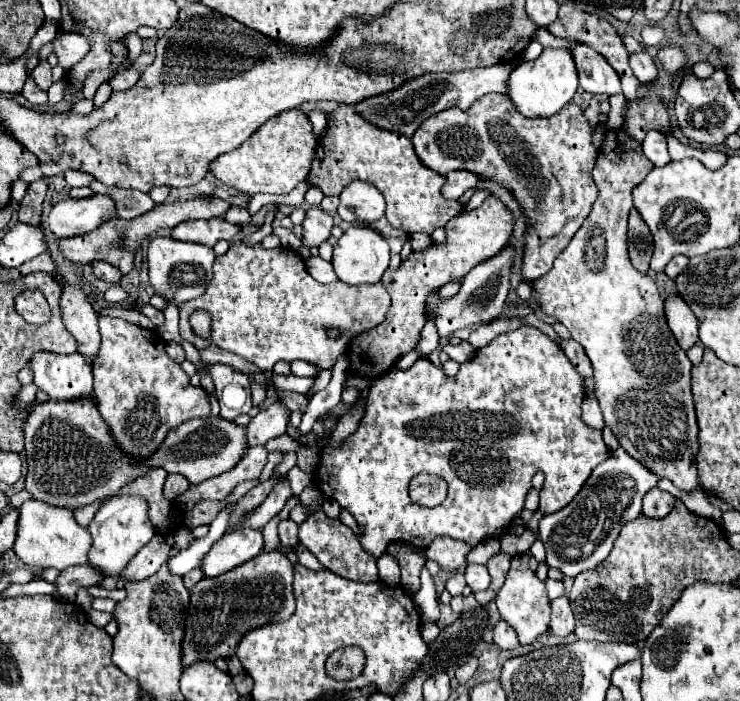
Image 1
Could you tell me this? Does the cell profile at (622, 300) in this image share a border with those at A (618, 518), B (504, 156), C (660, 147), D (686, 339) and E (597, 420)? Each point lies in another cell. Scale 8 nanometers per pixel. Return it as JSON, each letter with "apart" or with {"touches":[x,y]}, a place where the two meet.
{"A":{"touches":[638,462]},"B":{"touches":[582,222]},"C":{"touches":[646,155]},"D":{"touches":[669,329]},"E":{"touches":[600,407]}}

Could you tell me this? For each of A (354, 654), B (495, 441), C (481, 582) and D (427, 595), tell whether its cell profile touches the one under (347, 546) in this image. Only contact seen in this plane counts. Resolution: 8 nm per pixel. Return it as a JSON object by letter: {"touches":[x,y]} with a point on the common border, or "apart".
{"A":"apart","B":{"touches":[363,547]},"C":"apart","D":"apart"}

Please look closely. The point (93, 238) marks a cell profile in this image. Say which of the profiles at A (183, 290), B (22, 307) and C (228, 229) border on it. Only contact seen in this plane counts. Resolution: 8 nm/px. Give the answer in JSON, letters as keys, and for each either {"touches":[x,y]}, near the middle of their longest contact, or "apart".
{"A":{"touches":[152,236]},"B":"apart","C":{"touches":[195,219]}}

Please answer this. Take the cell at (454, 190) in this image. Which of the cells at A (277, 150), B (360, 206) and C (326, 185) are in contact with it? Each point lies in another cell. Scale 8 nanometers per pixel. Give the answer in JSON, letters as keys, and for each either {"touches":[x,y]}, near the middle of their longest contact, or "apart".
{"A":"apart","B":"apart","C":{"touches":[442,192]}}

